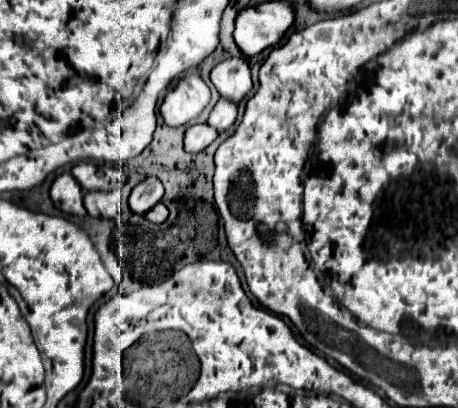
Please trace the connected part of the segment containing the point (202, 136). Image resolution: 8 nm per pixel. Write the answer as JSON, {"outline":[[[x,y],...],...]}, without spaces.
{"outline":[[[198,123],[198,125],[190,125],[186,129],[186,137],[184,137],[184,147],[190,153],[198,153],[202,149],[206,149],[214,139],[218,137],[214,127],[208,127],[208,123]]]}

